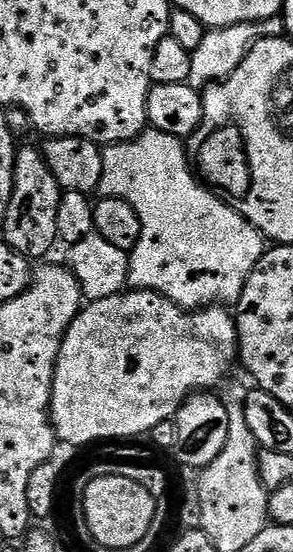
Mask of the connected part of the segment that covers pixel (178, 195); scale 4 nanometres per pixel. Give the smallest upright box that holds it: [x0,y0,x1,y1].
[99,130,266,310]

